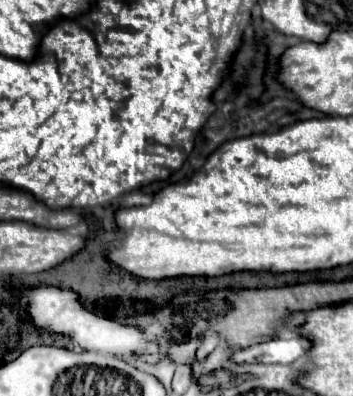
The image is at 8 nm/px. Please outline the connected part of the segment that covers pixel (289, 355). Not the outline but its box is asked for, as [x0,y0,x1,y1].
[232,337,312,363]

